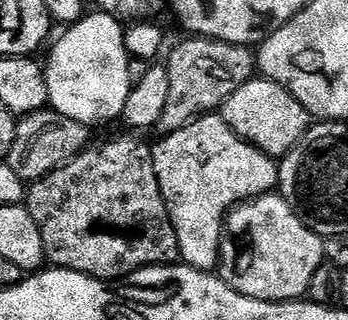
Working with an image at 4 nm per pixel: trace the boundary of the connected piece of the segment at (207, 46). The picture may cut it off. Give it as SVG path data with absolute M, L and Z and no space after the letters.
M188 37L169 53L166 66L170 73L170 98L166 100L166 113L162 113L158 124L164 133L182 129L203 115L219 112L230 93L242 89L242 85L257 74L258 55L252 47L237 43L231 44L229 50L218 39Z

